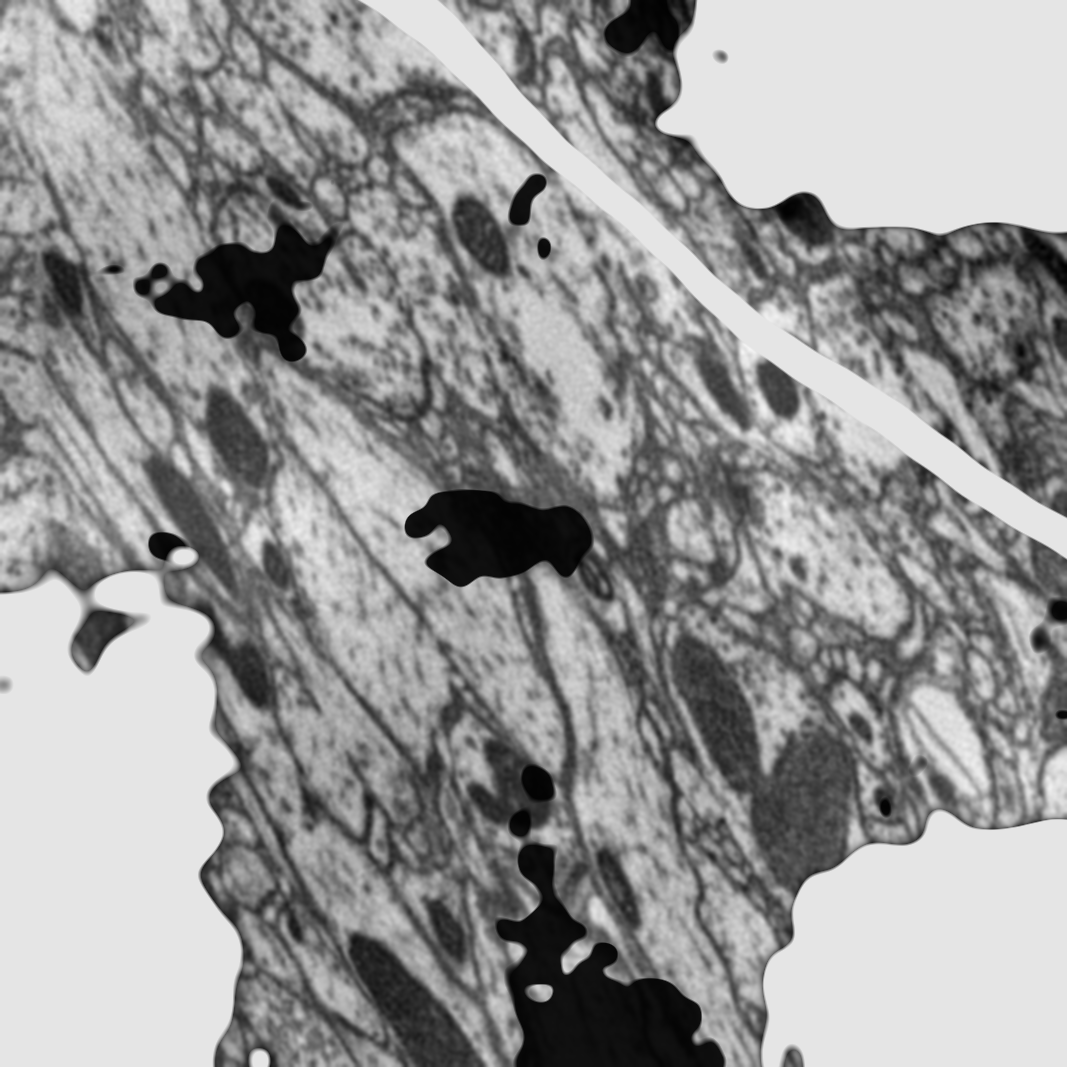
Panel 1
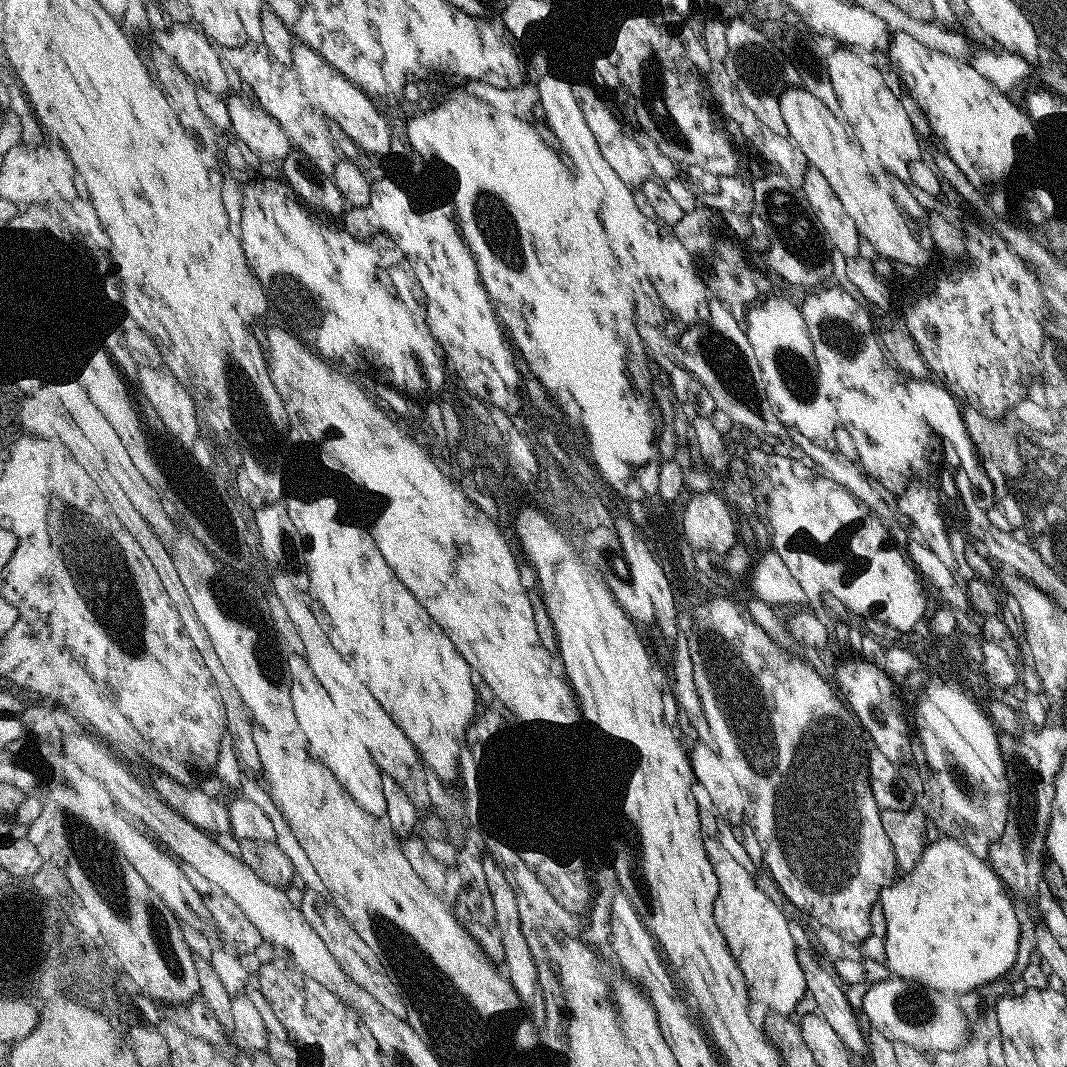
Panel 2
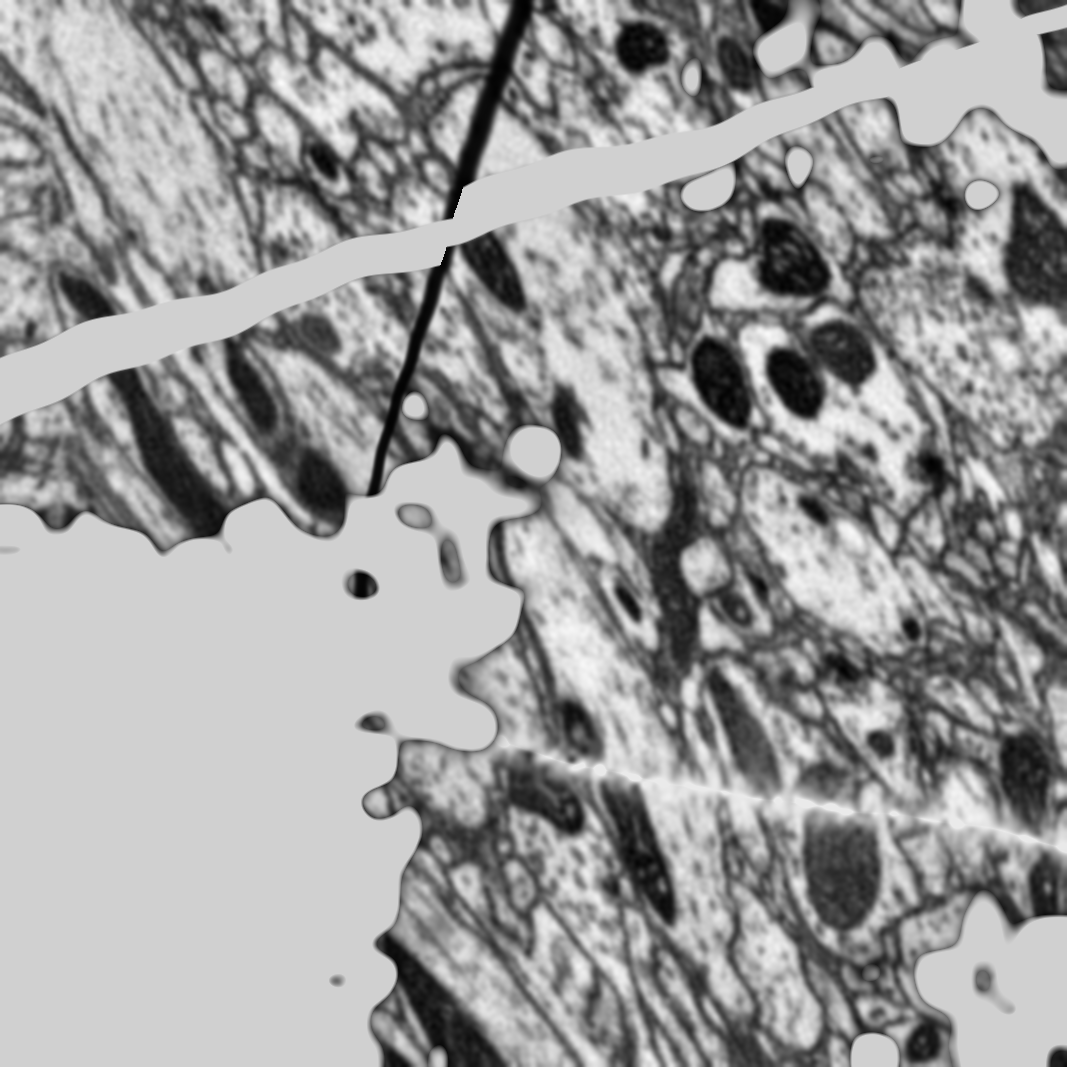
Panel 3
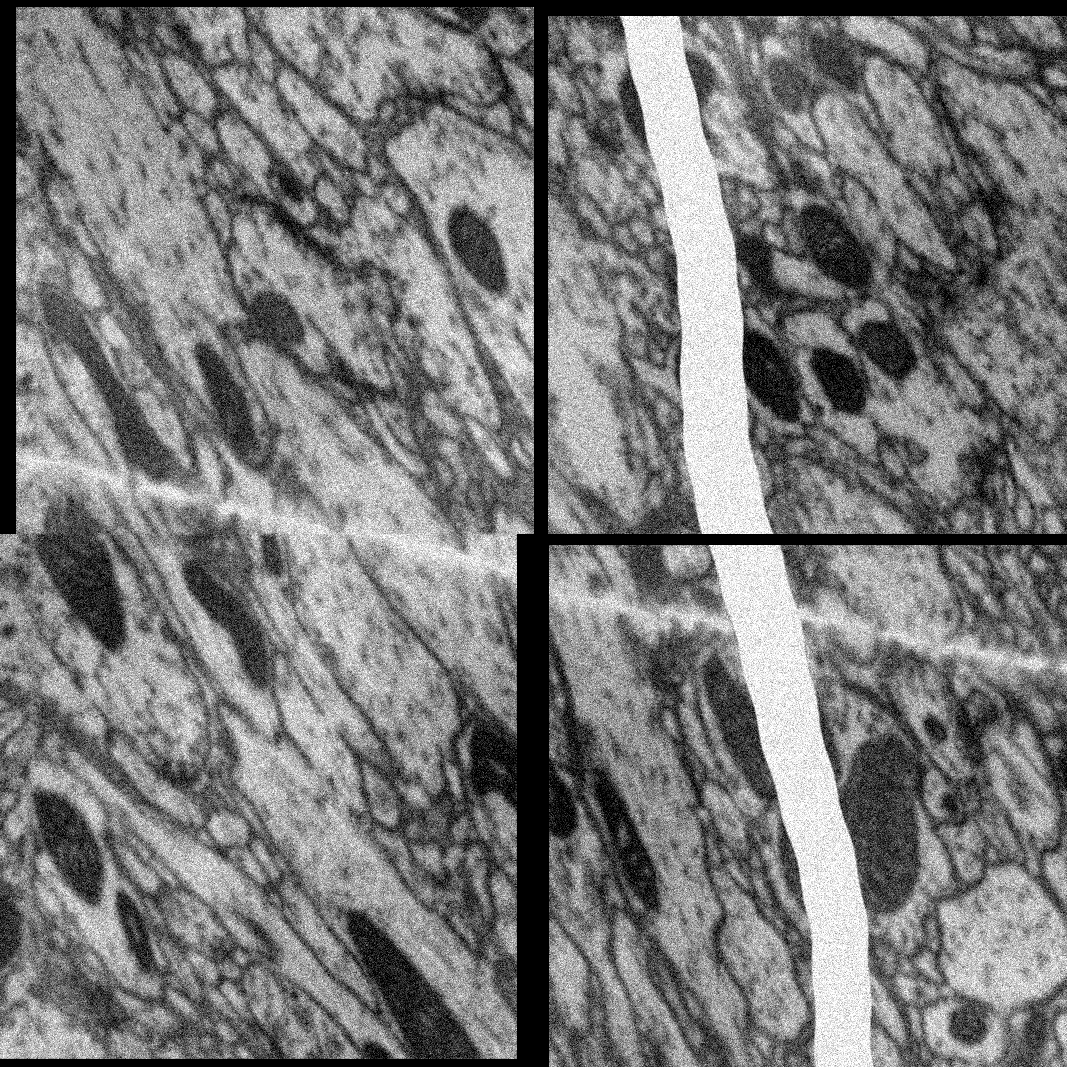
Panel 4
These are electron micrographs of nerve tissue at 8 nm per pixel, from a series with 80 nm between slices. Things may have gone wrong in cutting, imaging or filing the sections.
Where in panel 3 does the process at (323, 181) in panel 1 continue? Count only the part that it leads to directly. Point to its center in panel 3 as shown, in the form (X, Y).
(366, 170)

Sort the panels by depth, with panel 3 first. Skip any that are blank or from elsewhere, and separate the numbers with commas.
3, 4, 2, 1

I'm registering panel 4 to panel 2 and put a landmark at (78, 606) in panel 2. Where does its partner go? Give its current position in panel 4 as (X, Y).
(56, 603)

